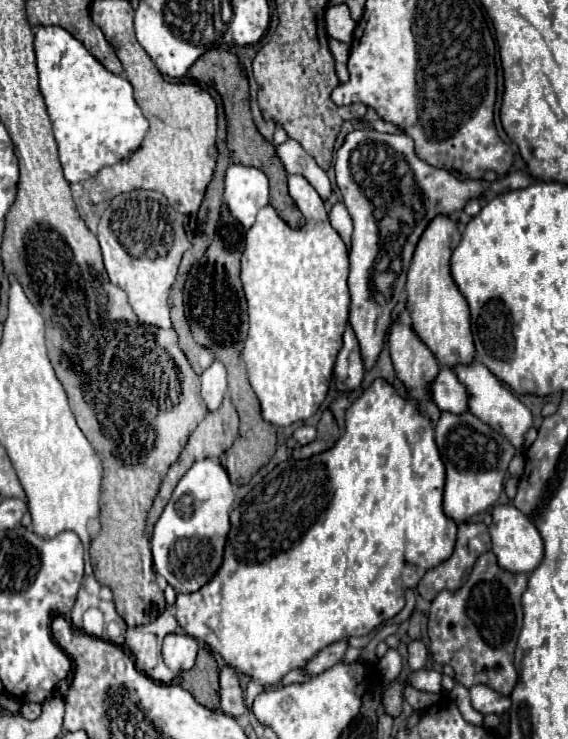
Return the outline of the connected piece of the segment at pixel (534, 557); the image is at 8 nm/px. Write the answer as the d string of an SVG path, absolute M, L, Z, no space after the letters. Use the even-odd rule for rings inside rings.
M497 504L493 508L493 524L489 526L493 552L501 568L509 572L533 572L543 558L543 538L535 524L513 504Z

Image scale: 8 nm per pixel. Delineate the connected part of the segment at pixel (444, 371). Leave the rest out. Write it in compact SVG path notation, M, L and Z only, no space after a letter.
M441 366L439 374L435 376L431 388L429 388L431 400L437 404L441 412L453 412L461 414L467 410L467 392L465 386L459 384L453 370L447 366Z

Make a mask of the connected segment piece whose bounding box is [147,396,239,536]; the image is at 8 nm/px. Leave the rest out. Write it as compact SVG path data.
M225 396L221 408L217 408L217 412L209 412L209 414L205 416L205 420L195 428L195 432L189 436L187 446L185 446L183 452L179 454L177 462L173 462L171 468L169 468L169 472L165 474L163 484L161 484L161 490L159 490L155 502L153 502L151 510L149 510L149 516L147 516L147 536L151 536L157 518L161 516L161 512L163 512L165 504L169 502L171 492L173 492L173 488L177 486L177 482L181 480L181 476L191 468L191 464L193 464L195 460L201 460L201 458L219 458L225 450L229 450L231 444L233 444L233 440L235 440L235 436L237 436L237 428L239 428L239 416L237 416L237 410L235 410L235 406L231 404L231 398Z

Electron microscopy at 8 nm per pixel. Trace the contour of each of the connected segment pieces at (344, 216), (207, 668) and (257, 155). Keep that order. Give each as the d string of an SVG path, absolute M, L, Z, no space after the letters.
M335 202L333 208L331 208L331 212L329 212L329 218L331 218L331 226L341 234L341 238L349 246L351 232L353 232L353 224L351 224L351 216L349 216L345 204L343 202Z
M207 648L199 650L195 666L189 672L177 674L175 682L189 690L199 704L211 710L219 708L219 668Z
M207 50L187 72L189 78L211 78L215 82L217 92L223 98L223 108L225 108L225 116L227 116L227 146L231 152L231 160L235 164L245 164L245 166L255 166L261 168L267 176L269 176L269 184L271 184L271 200L269 204L277 210L277 214L291 226L291 228L301 228L305 224L303 214L299 212L299 208L295 206L293 198L287 192L287 170L281 164L275 146L265 140L261 136L261 132L257 130L257 126L253 124L251 118L251 110L249 110L249 82L247 76L243 74L239 60L235 54L227 52L227 50Z

